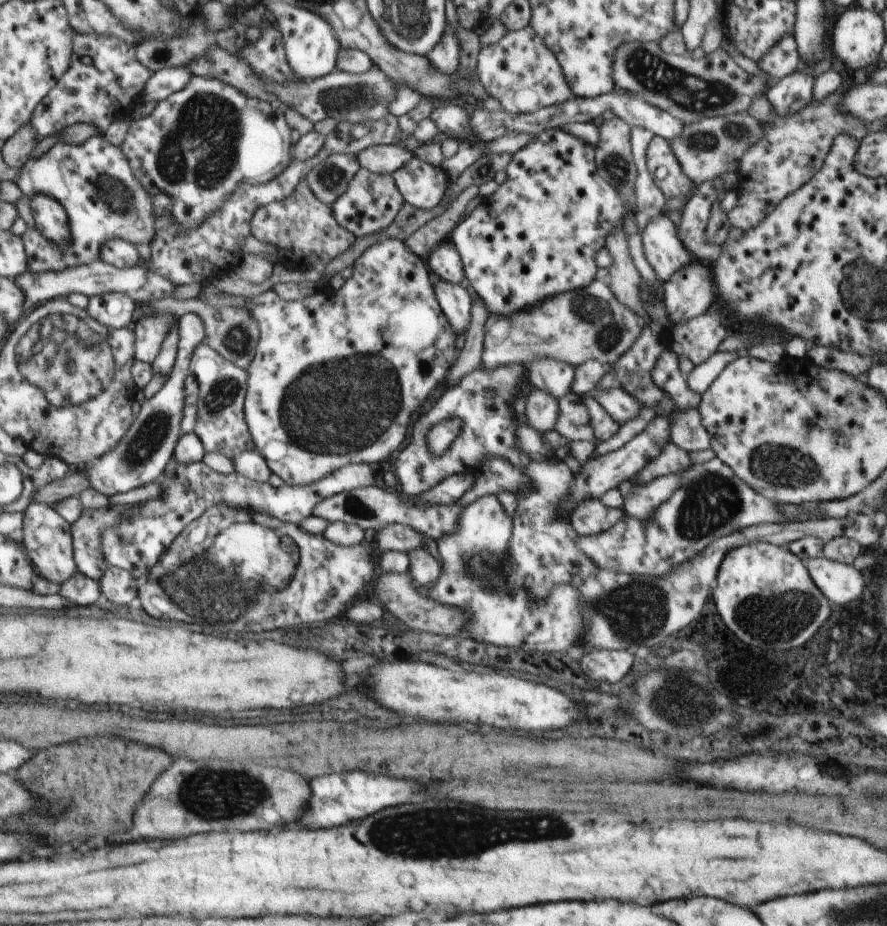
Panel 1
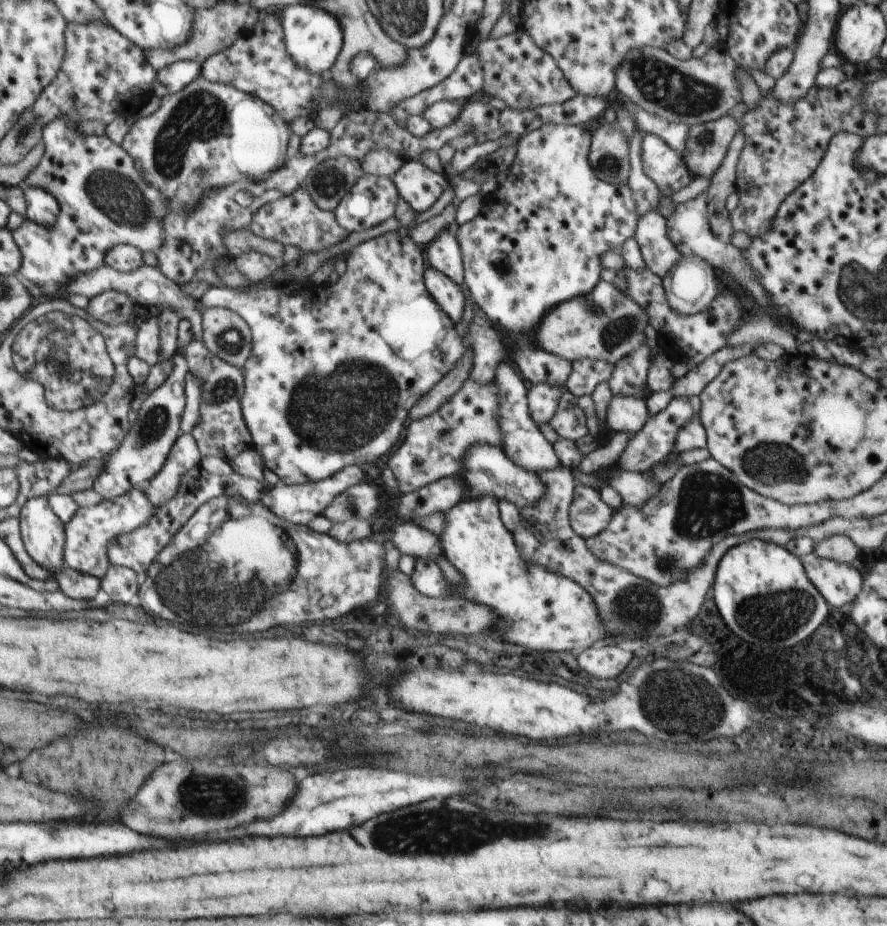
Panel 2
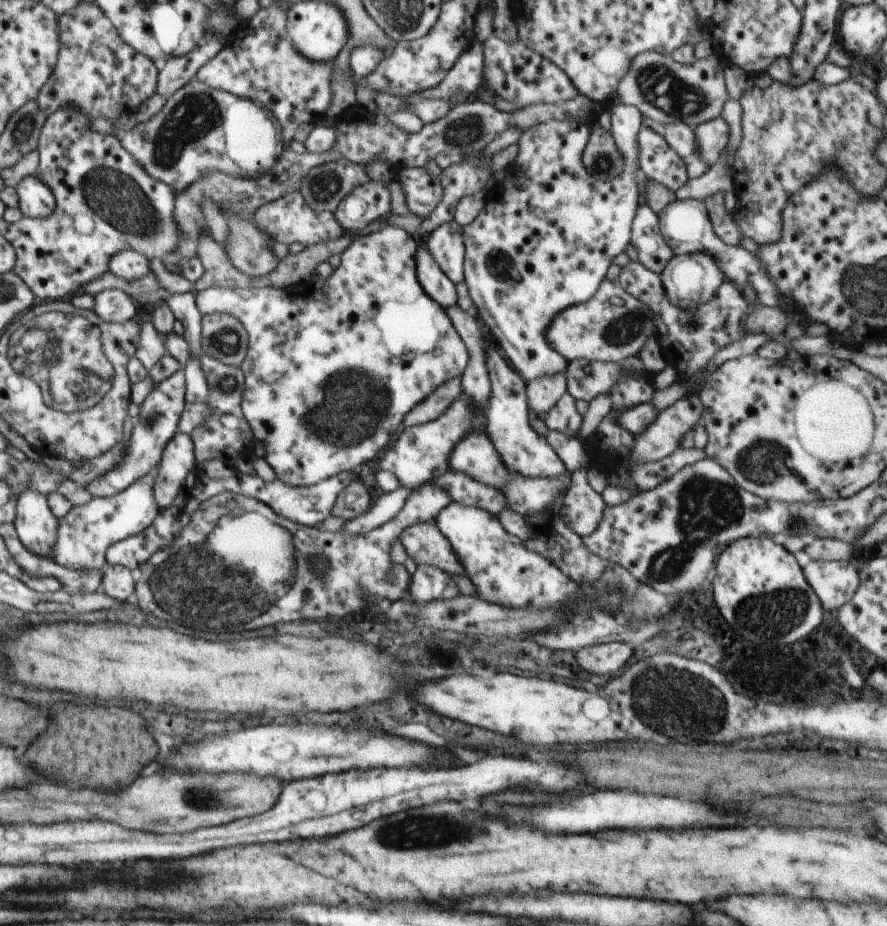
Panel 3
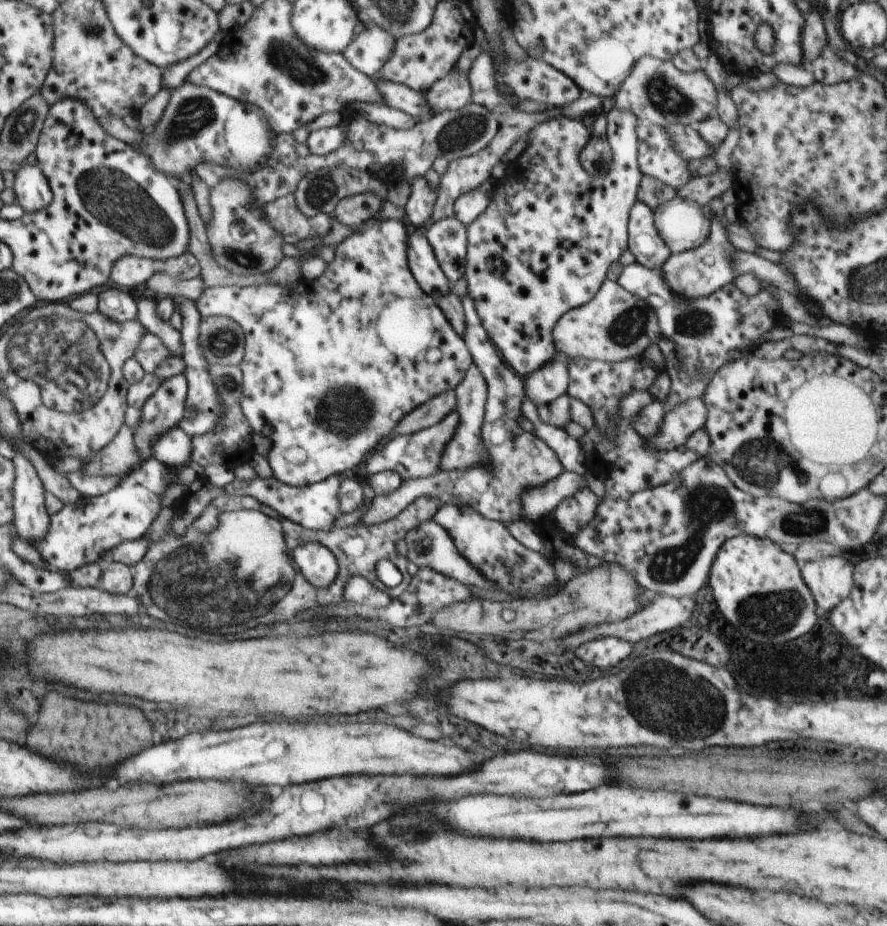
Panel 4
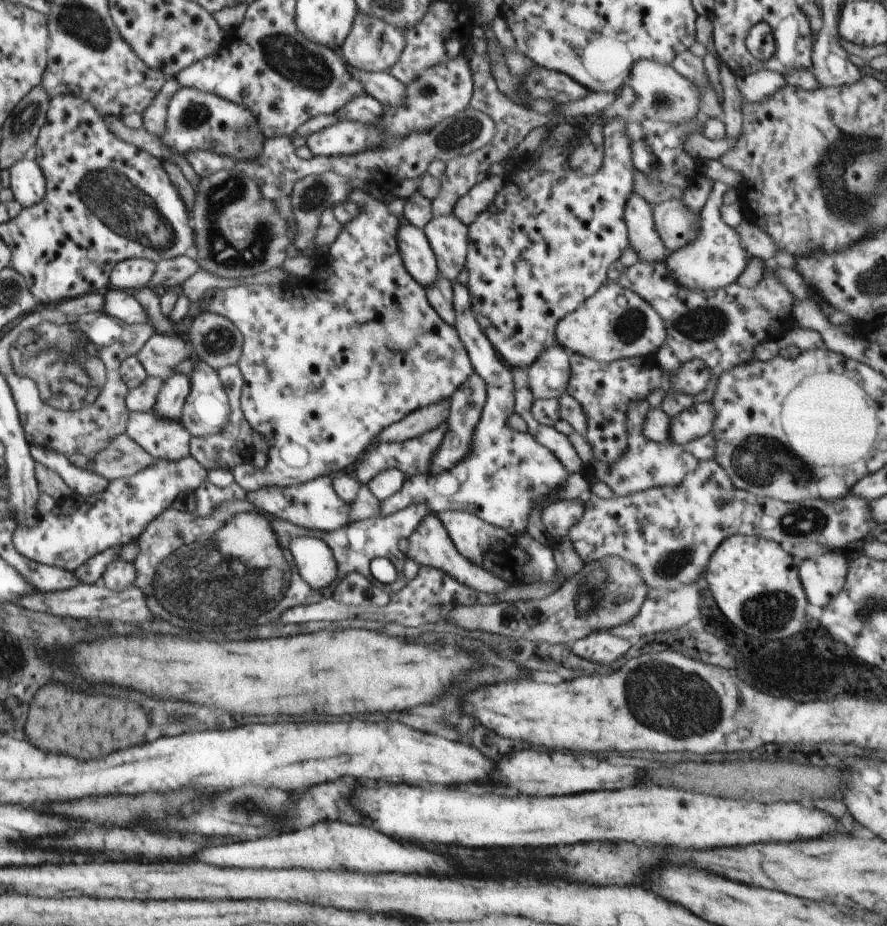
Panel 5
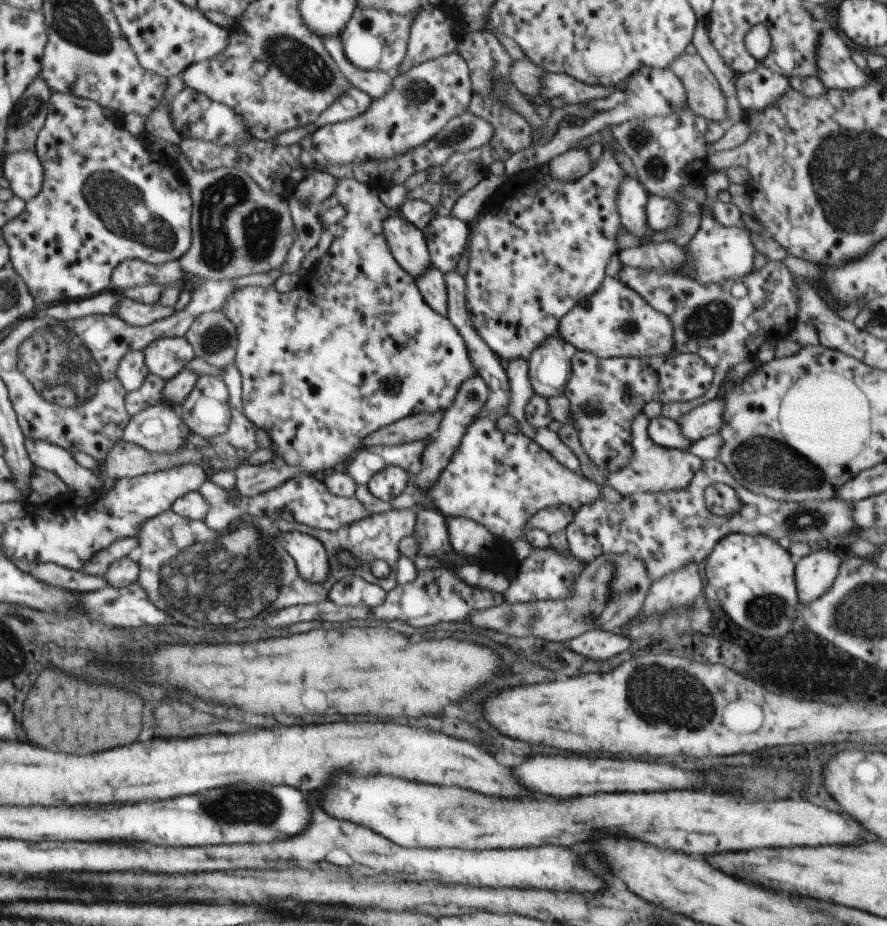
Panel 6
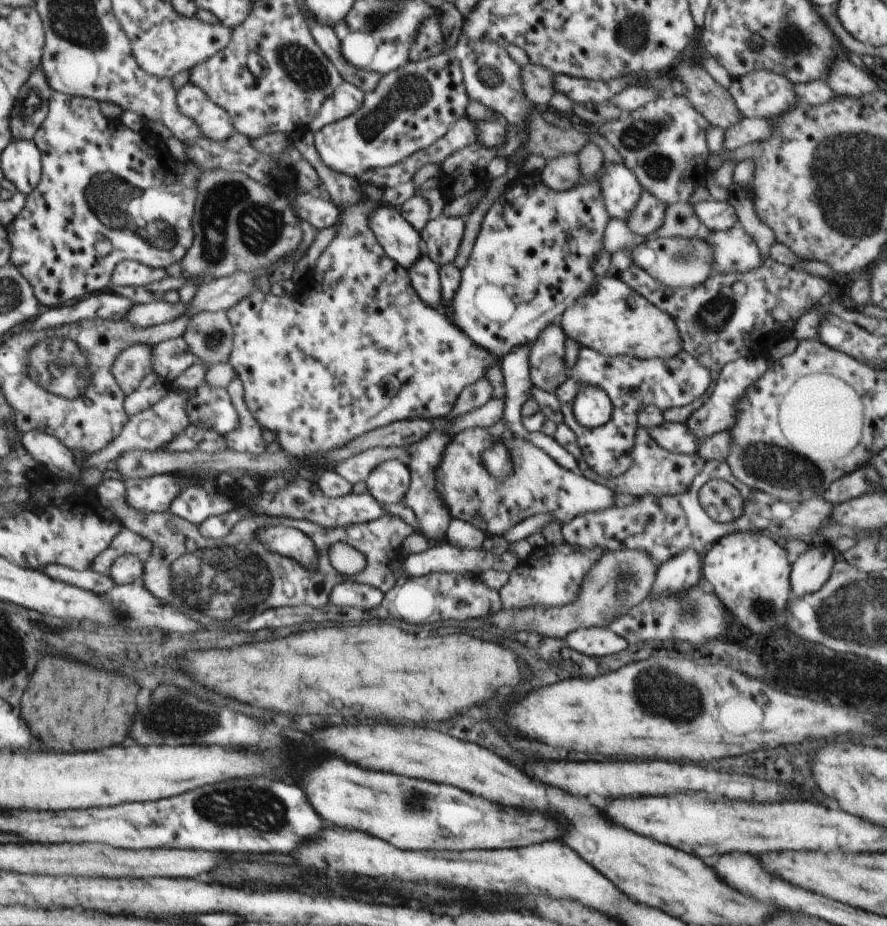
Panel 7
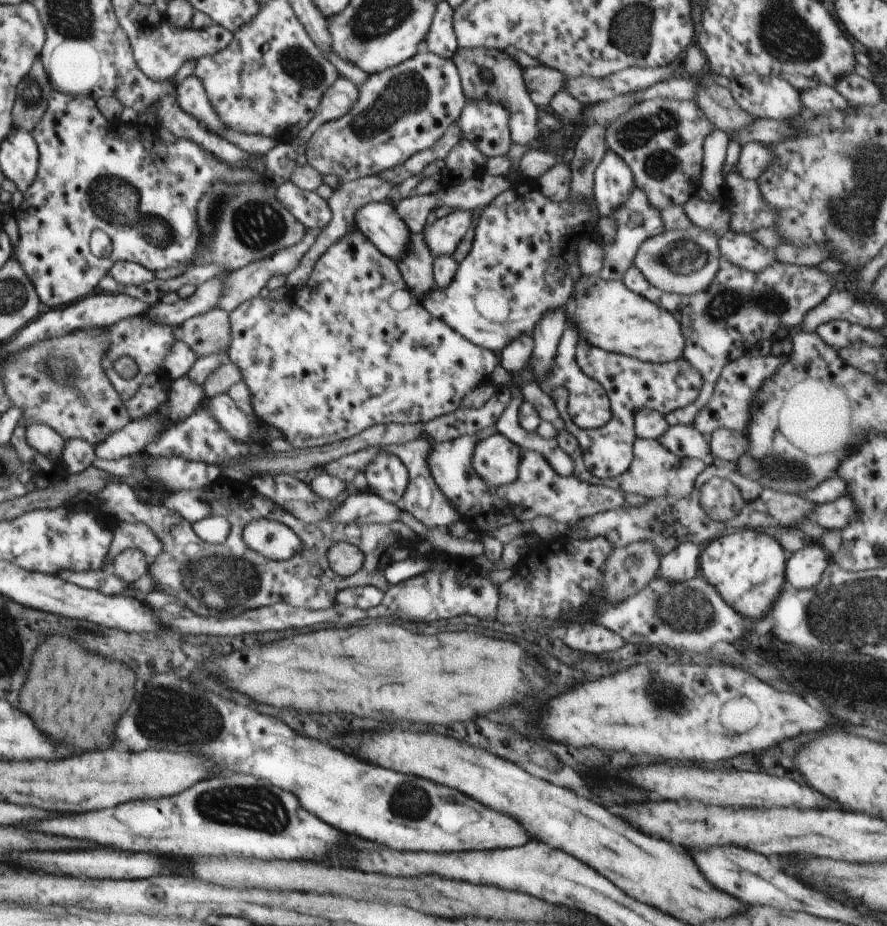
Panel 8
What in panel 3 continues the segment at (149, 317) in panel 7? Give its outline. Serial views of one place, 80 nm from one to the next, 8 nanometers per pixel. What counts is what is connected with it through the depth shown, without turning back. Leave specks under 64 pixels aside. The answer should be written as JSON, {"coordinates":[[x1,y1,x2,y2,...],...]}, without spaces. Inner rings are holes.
{"coordinates":[[106,289,94,296,94,312,104,322,125,323,136,316,138,303,123,290]]}

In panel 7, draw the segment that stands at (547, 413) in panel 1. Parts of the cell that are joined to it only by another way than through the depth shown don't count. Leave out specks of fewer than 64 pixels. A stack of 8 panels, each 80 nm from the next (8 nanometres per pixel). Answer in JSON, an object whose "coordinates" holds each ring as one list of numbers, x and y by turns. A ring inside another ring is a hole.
{"coordinates":[[557,322,547,326,529,348,529,373,533,386,554,393,569,378,565,359,567,337]]}

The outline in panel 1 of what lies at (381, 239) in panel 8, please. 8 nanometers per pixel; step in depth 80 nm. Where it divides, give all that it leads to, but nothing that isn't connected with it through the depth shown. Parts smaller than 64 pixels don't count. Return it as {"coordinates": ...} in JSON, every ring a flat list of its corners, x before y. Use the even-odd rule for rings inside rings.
{"coordinates":[[440,280,433,286,435,295,450,326,457,334,464,334,471,325,473,298,460,284]]}

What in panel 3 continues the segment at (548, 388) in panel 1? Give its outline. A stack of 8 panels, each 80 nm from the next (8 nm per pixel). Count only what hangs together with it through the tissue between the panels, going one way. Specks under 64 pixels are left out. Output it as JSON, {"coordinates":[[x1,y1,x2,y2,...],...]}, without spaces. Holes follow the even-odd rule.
{"coordinates":[[620,103,610,107,610,109,611,132,625,162,621,175,609,181,599,181,586,170,582,162,582,155,589,141,588,126,586,126,586,124,581,124,580,121,577,120,547,120,522,132,517,142,518,152,514,162,514,172,506,172,504,176,498,180,497,185,488,197,486,206,480,211,480,214,478,214,470,224,463,226,463,241,465,244,463,260,464,281,467,284,469,294,473,300,475,312,485,326,486,331,490,334,491,341,493,341,498,348,504,350,506,358,510,359,512,366,526,382,533,381,535,378,551,377,560,375,561,373,566,374,569,362,547,343,545,337,547,326,561,310,581,302,586,302,589,298,592,298,598,290,600,283,605,279,607,270,612,264,612,259,618,256,620,252,625,252,626,245,631,242,632,221,639,207,639,188,637,182,641,172,638,168,638,133,641,127,644,126,644,122,641,112,634,105]]}

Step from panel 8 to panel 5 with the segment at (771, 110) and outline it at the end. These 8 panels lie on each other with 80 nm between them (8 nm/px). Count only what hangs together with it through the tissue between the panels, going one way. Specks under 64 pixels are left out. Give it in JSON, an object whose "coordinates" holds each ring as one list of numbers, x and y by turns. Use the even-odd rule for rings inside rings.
{"coordinates":[[758,71,740,78,738,88,742,98,747,101,763,101,775,90,787,84,786,78,774,71]]}

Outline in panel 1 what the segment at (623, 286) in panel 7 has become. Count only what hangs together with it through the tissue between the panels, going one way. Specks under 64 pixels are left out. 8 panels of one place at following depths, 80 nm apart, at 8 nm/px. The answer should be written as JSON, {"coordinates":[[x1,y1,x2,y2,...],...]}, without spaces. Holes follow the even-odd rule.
{"coordinates":[[594,278,581,289,545,298,514,317,492,313,485,324,481,364,489,369,515,362,528,365,539,359,554,359,572,367,588,361,614,364,642,329,637,314,621,305,606,283]]}

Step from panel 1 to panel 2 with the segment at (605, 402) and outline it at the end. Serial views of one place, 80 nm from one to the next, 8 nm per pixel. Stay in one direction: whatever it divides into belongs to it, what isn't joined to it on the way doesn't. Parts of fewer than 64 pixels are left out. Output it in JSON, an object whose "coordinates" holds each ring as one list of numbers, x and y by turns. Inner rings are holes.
{"coordinates":[[612,395,608,402,605,422,610,430,637,433,648,420,649,414,644,398,632,395]]}

